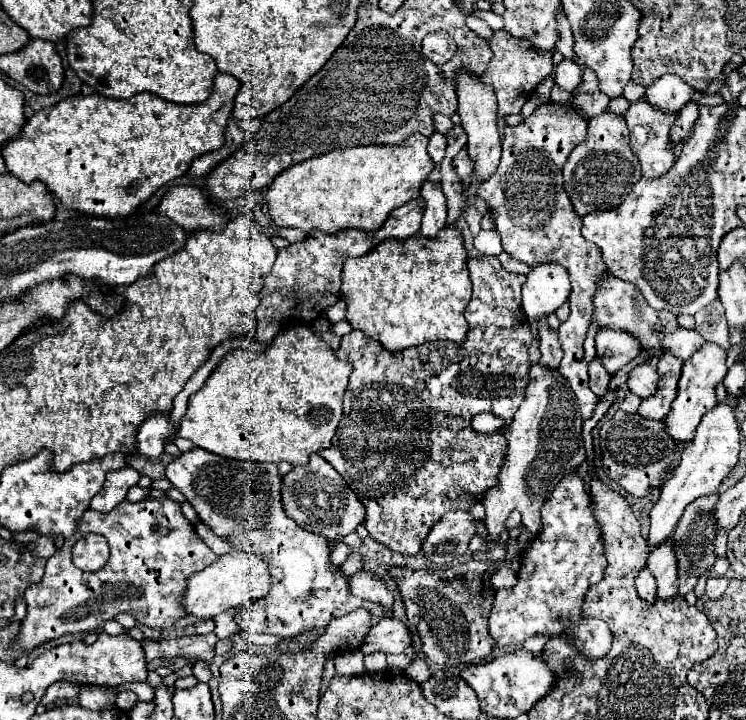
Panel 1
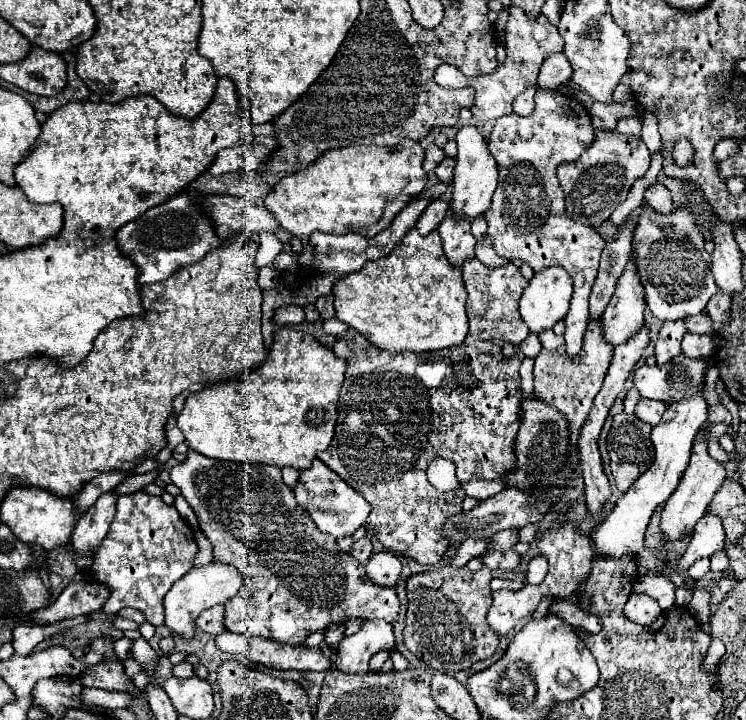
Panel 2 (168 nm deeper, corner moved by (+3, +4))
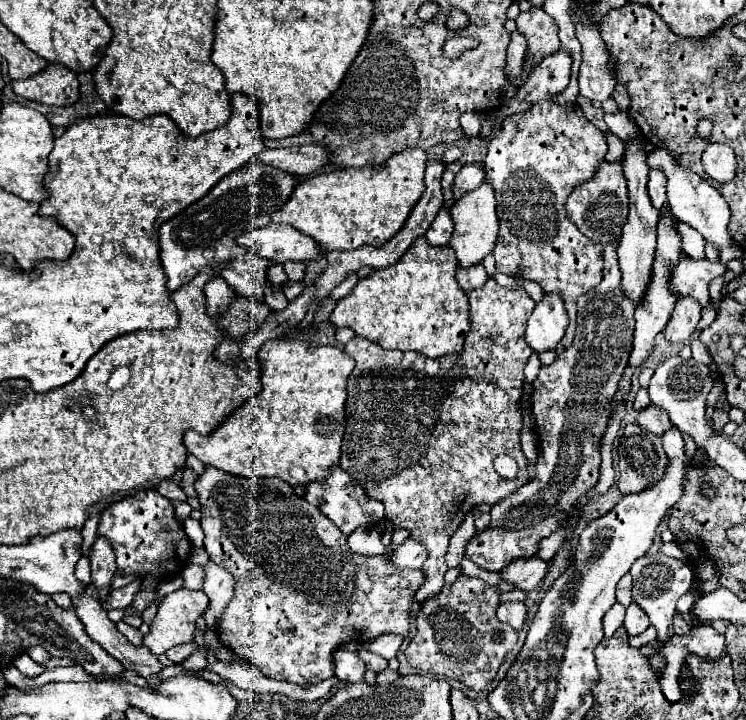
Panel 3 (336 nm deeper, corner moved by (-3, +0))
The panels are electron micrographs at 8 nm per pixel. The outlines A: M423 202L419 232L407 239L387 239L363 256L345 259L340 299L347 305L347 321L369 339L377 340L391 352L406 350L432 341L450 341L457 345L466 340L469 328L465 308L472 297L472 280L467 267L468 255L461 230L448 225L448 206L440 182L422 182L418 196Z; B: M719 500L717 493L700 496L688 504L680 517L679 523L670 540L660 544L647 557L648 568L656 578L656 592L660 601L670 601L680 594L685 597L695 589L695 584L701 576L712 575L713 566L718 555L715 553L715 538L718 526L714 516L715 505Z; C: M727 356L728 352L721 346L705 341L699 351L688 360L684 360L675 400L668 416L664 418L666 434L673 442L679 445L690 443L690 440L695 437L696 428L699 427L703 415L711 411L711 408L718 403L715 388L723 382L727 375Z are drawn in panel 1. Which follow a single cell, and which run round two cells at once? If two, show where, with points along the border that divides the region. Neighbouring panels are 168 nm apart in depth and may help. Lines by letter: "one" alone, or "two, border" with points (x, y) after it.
A: two, border (447, 225), (433, 237), (427, 237), (418, 233)
B: two, border (671, 539), (671, 546), (676, 560), (678, 593)
C: one

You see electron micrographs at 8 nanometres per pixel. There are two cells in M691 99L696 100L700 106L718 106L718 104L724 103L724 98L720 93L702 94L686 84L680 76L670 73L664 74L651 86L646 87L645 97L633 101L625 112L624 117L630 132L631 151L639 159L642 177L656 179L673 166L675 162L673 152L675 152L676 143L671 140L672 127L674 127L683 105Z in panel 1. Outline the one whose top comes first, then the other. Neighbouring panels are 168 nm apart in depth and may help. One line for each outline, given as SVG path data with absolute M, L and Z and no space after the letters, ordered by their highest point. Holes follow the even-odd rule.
M664 74L659 80L646 87L645 97L651 105L667 112L681 111L689 100L696 100L700 106L718 106L724 103L724 98L718 94L702 94L695 91L676 74Z
M646 97L633 101L624 114L627 129L630 132L631 151L640 162L642 177L656 179L669 171L675 162L676 143L671 140L672 127L678 118L678 112L667 112L651 105Z

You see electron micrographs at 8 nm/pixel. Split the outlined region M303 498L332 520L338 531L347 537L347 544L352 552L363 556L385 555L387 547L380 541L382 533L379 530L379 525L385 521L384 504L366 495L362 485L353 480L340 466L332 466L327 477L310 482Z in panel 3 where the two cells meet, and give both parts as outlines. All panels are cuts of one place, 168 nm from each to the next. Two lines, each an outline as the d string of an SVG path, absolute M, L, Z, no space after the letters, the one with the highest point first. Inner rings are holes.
M332 466L327 477L318 478L306 486L303 498L313 504L322 515L332 520L339 532L348 536L354 530L361 527L377 527L385 521L385 506L378 500L373 500L362 485L353 480L348 472L342 470L340 466Z
M379 526L358 528L347 536L348 547L363 556L385 555L387 547L380 541L381 534Z

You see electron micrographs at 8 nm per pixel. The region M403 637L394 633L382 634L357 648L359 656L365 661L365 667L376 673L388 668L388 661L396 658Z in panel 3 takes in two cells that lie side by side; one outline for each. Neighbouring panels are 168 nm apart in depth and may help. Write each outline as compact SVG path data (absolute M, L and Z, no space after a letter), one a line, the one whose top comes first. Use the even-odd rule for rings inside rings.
M394 633L382 634L376 639L366 642L363 647L370 653L378 654L386 660L396 658L403 637Z
M360 645L359 648L357 648L357 652L359 653L359 656L362 657L362 660L365 661L365 667L367 669L373 670L376 673L382 672L388 668L388 661L386 658L378 655L368 652L363 645Z

